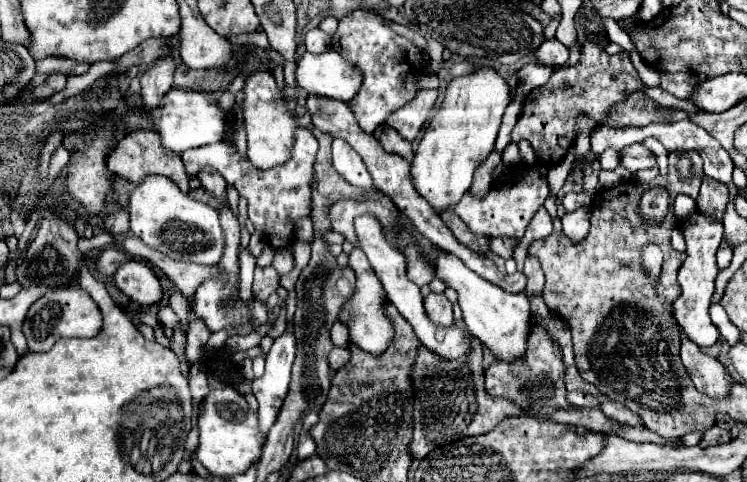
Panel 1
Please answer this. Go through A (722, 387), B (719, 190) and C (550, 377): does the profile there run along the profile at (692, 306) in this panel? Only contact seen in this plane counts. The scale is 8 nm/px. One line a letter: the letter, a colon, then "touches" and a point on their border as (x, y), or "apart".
A: touches (689, 339)
B: touches (708, 215)
C: apart

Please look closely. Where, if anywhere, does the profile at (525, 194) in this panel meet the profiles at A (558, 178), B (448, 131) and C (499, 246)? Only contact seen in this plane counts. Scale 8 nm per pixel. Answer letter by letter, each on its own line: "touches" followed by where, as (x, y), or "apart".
A: touches (548, 185)
B: touches (459, 201)
C: touches (506, 235)

